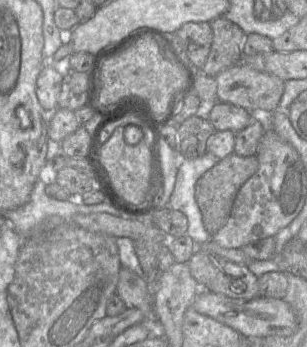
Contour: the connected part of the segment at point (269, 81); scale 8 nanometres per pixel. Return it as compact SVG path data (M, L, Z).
M237 63L219 73L215 79L218 101L244 108L253 114L253 118L270 116L279 109L285 81L272 74Z

